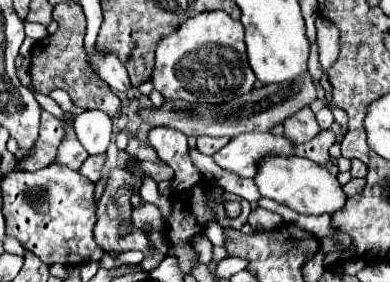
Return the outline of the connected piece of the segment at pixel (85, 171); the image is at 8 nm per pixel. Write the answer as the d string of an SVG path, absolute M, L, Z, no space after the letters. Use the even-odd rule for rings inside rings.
M105 157L103 161L85 161L80 168L80 173L87 177L92 183L95 183L97 179L102 177L102 168L105 163Z

